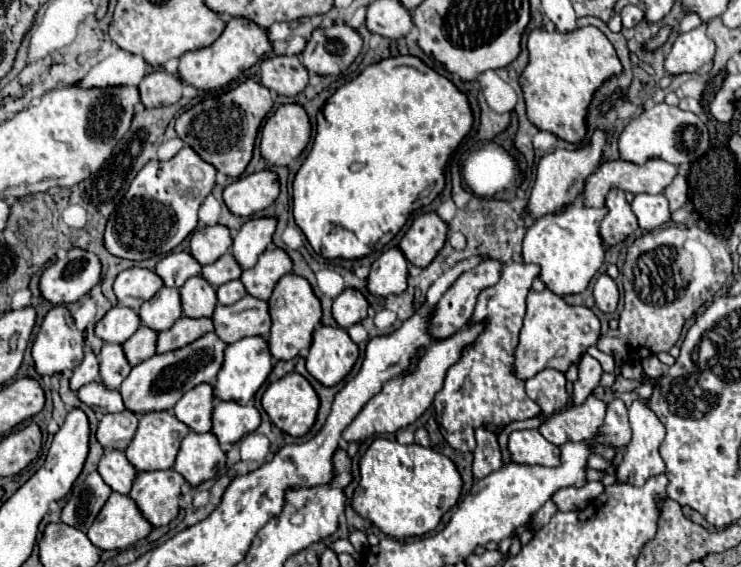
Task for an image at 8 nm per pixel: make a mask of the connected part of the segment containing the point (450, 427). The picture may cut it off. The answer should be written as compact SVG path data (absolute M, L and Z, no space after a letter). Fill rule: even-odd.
M504 264L500 280L478 296L472 320L484 322L486 328L472 346L462 350L460 360L448 368L444 386L434 398L440 432L446 442L460 452L474 450L474 428L478 426L508 426L510 422L528 420L540 414L540 406L526 396L524 382L512 374L518 332L526 314L526 294L538 274L540 266L536 264Z

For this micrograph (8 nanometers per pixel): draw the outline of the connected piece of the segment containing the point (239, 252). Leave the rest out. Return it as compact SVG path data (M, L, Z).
M252 218L238 230L232 242L232 256L242 270L248 270L256 264L258 256L270 248L272 236L276 230L274 218Z

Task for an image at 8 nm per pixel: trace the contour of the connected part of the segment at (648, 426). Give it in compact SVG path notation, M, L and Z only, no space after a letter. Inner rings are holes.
M634 400L630 406L630 428L632 428L632 442L626 448L626 454L622 458L622 464L618 466L616 474L618 474L618 482L628 482L634 486L642 486L642 482L648 482L648 478L662 474L666 470L660 454L658 454L658 446L664 440L664 424L658 420L658 416L654 414L654 410L648 406L648 400Z

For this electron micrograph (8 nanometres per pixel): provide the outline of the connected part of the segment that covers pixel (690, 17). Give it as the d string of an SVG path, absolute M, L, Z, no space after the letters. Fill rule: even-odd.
M690 12L690 14L686 14L686 16L684 16L684 20L680 22L678 30L680 30L680 32L688 32L688 30L698 28L700 24L702 24L702 20L698 18L698 14L696 14L696 12Z

